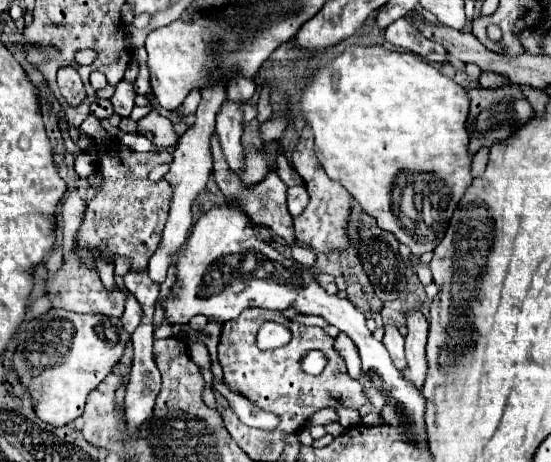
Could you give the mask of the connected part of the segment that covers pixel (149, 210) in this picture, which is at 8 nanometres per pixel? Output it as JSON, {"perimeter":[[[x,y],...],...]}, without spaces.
{"perimeter":[[[115,144],[111,152],[105,154],[105,158],[95,166],[95,170],[101,172],[105,184],[87,204],[85,220],[77,232],[79,254],[83,254],[85,262],[91,262],[91,266],[95,266],[95,258],[91,256],[89,248],[97,248],[109,260],[113,260],[115,254],[129,256],[133,262],[131,270],[147,268],[147,262],[161,240],[161,232],[167,222],[169,204],[173,196],[171,186],[165,180],[149,180],[149,172],[155,166],[165,166],[169,162],[171,154],[167,152],[139,154],[119,144]]]}

